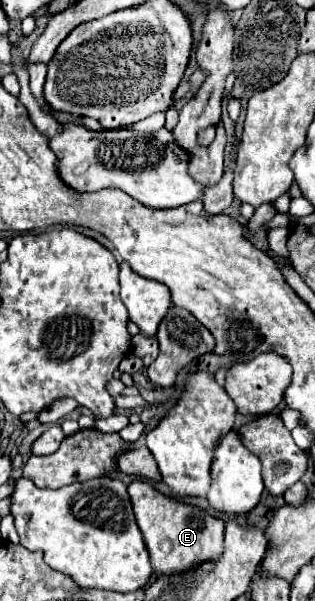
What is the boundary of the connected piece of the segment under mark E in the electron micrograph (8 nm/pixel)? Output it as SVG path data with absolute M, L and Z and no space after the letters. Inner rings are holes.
M131 481L127 491L131 495L137 525L145 537L151 555L151 565L157 575L183 573L199 561L217 559L217 555L223 553L223 519L217 519L195 505L187 505L177 499L165 497L149 481Z

